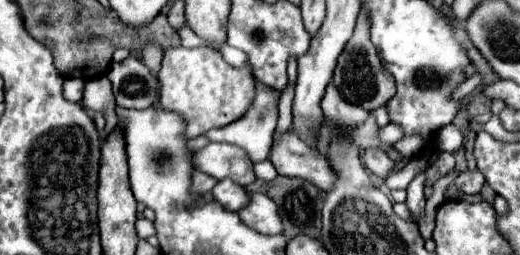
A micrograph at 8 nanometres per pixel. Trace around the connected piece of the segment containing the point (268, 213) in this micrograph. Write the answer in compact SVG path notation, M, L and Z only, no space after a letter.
M250 192L250 202L238 210L240 220L260 232L260 234L280 234L282 232L282 222L278 220L278 210L276 204L260 192Z

